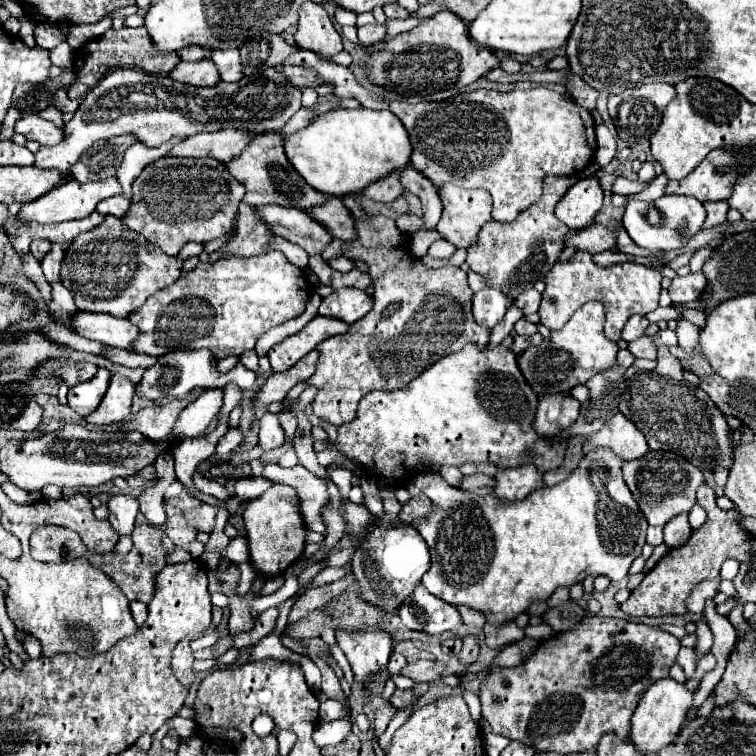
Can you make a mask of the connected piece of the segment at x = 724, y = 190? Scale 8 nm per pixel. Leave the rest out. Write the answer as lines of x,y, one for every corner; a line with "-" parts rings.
713,150
685,178
669,180
665,194
693,196
699,202
727,200
733,192
735,178
743,172
743,162
727,150

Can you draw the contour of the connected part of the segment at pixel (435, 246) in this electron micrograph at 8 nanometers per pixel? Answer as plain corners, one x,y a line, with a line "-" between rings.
439,238
439,240
435,240
431,246
429,246
429,256
433,256
433,258
437,258
437,260
447,260
447,258
451,258
453,256
453,252
455,252
455,246
449,242
449,240
445,240
445,238

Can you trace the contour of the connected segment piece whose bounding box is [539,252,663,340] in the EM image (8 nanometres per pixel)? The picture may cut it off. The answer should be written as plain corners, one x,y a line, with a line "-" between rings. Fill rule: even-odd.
575,252
569,262
557,262
549,274
545,276
547,288
543,292
543,300
539,306
541,324
549,330
561,328
577,308
581,308
589,300
599,300
609,310
605,322
605,336
609,340
619,340
625,322
641,312
647,314
659,306
659,292
661,292
661,274
657,270
645,268
637,262
623,262
609,268
599,268
593,264
591,254

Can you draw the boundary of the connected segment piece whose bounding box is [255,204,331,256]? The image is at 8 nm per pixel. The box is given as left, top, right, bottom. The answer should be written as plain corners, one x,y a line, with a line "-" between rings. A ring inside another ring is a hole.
265,204
255,206
255,214
269,226
273,234
299,244
309,256
321,254
323,248
331,242
331,234
319,222
311,220
303,210

